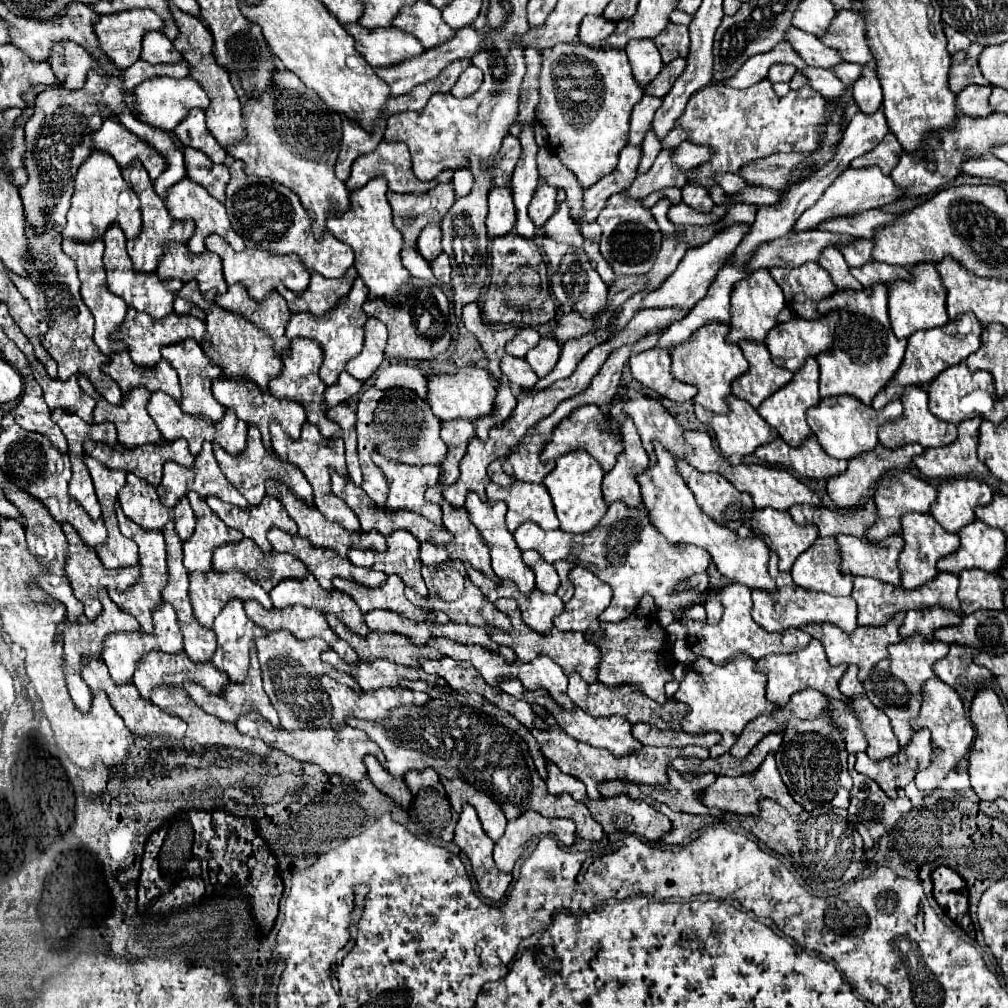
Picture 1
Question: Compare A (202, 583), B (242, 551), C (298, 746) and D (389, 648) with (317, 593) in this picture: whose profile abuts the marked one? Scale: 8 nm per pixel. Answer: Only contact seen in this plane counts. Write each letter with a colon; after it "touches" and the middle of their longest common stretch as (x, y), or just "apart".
A: touches (271, 600)
B: touches (288, 578)
C: apart
D: touches (358, 635)

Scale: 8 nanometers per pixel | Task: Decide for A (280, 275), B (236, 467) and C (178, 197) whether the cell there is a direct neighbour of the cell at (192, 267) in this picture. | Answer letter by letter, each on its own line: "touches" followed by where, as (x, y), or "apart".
A: touches (221, 265)
B: apart
C: touches (193, 252)

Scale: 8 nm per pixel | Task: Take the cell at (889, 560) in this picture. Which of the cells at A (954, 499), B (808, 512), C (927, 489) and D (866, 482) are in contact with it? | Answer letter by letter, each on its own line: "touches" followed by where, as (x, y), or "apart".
A: apart
B: touches (851, 535)
C: touches (883, 540)
D: apart

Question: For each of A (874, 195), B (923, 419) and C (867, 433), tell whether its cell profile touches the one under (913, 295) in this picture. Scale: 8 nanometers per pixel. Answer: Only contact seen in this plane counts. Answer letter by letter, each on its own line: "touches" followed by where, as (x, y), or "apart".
A: apart
B: apart
C: apart

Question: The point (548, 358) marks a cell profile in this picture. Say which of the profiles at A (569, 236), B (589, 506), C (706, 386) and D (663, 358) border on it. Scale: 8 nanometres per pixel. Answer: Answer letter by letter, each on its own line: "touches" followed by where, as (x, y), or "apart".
A: apart
B: apart
C: apart
D: apart

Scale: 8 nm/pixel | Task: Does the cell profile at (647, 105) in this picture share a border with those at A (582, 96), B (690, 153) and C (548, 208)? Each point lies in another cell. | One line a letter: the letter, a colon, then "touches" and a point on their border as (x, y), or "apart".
A: touches (630, 115)
B: apart
C: apart

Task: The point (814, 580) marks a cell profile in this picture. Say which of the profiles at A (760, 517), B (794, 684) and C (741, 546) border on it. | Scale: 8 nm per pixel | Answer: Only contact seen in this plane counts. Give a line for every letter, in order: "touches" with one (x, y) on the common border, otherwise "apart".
A: touches (802, 553)
B: apart
C: apart

